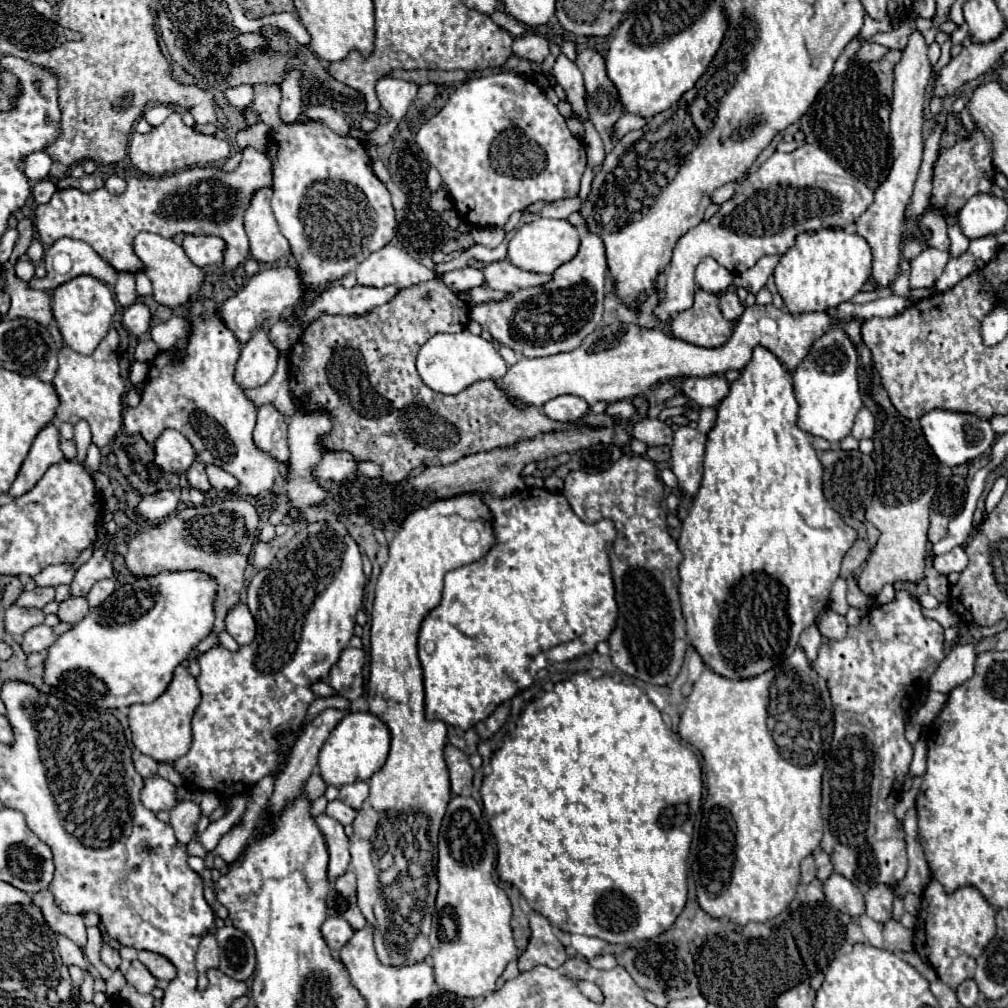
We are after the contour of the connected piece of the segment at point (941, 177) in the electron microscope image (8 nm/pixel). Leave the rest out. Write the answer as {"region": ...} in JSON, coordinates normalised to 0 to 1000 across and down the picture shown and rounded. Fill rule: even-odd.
{"region":[[[965,130],[963,136],[955,136],[947,142],[947,146],[939,150],[932,150],[932,158],[926,166],[926,193],[924,203],[936,211],[951,209],[959,197],[967,191],[981,191],[981,186],[985,182],[985,160],[983,152],[983,139],[977,138],[975,132]]]}

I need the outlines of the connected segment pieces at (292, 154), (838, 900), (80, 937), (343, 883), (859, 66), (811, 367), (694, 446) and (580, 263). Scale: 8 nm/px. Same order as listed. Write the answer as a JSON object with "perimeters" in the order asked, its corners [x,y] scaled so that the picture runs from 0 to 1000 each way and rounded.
{"perimeters":[[[[293,120],[269,128],[265,154],[271,162],[271,197],[269,205],[279,231],[289,243],[289,253],[295,261],[299,281],[309,295],[299,297],[297,305],[311,301],[311,297],[354,267],[370,249],[384,243],[394,229],[388,195],[382,184],[368,168],[368,156],[362,142],[348,134],[334,134],[320,120]]],[[[826,866],[816,876],[816,884],[820,894],[834,906],[840,906],[844,910],[854,910],[858,906],[858,894],[854,884],[848,882],[848,878],[844,878],[844,874],[840,874],[836,868]]],[[[49,884],[37,886],[33,890],[33,896],[37,896],[43,904],[43,910],[47,914],[47,918],[51,918],[51,922],[55,926],[61,926],[64,930],[68,930],[70,934],[74,934],[78,939],[84,938],[86,934],[86,926],[84,926],[84,914],[82,908],[70,908],[70,906],[63,906],[59,902],[59,898],[55,896],[53,888]]],[[[344,864],[342,868],[334,870],[330,876],[332,892],[326,894],[326,906],[338,908],[346,914],[346,918],[354,924],[364,918],[360,906],[354,900],[354,870],[350,864]]],[[[884,49],[882,68],[878,68],[876,61],[848,63],[840,72],[824,76],[805,108],[795,116],[799,140],[813,144],[826,154],[838,168],[844,168],[848,176],[860,180],[864,189],[868,189],[884,170],[882,114],[886,96],[886,68],[892,59],[894,51]]],[[[828,326],[816,332],[813,338],[809,338],[797,362],[793,362],[793,366],[789,366],[785,374],[789,394],[793,400],[791,412],[793,426],[807,434],[820,436],[826,441],[844,432],[846,416],[850,408],[856,404],[856,400],[850,380],[850,348],[844,342],[844,338],[840,338],[840,332],[836,328]]],[[[674,424],[668,432],[666,465],[672,471],[674,483],[680,491],[691,489],[695,481],[699,439],[701,439],[701,432],[686,424]]],[[[580,229],[574,251],[549,271],[551,279],[537,283],[535,287],[511,289],[503,299],[469,303],[467,316],[485,328],[495,340],[521,354],[543,354],[566,348],[596,320],[598,297],[600,289],[604,289],[604,286],[600,287],[600,267],[602,255],[596,235]]]]}

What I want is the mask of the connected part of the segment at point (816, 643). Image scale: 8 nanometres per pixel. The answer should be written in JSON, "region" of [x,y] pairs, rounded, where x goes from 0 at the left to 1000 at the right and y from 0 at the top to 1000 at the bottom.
{"region":[[[807,620],[805,624],[799,624],[799,626],[795,628],[793,640],[795,640],[795,644],[799,646],[799,650],[801,650],[803,656],[809,656],[809,654],[811,654],[811,646],[813,646],[814,638],[816,638],[816,632],[813,630],[813,626],[811,626],[809,620]]]}

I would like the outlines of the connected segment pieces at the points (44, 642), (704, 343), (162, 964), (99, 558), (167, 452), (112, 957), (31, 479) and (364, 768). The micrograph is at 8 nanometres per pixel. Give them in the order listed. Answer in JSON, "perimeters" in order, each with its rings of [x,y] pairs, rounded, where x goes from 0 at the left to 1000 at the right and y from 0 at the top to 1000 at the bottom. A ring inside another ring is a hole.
{"perimeters":[[[[37,620],[37,622],[33,622],[25,628],[25,634],[23,634],[21,642],[23,642],[25,648],[37,648],[37,646],[49,644],[55,638],[55,634],[57,634],[57,630],[55,630],[53,622]]],[[[691,287],[689,303],[666,318],[666,328],[678,338],[701,346],[715,344],[727,330],[713,307],[713,293],[697,287]]],[[[138,943],[136,949],[156,971],[164,971],[170,973],[174,969],[174,959],[170,957],[170,953],[166,953],[162,947],[150,945],[150,943]]],[[[96,543],[92,547],[90,555],[76,564],[74,574],[72,574],[72,578],[68,582],[70,582],[70,588],[74,592],[78,592],[78,590],[86,590],[88,584],[96,576],[100,576],[100,574],[112,574],[112,572],[114,570],[112,570],[112,559],[110,559],[110,555],[106,555],[104,545]]],[[[174,426],[162,428],[160,434],[152,438],[152,445],[154,445],[154,459],[162,467],[170,467],[170,469],[186,467],[193,459],[193,453],[195,453],[186,434],[182,434],[182,430]]],[[[102,936],[102,938],[100,938],[100,953],[102,953],[108,961],[116,961],[118,955],[120,955],[118,943],[114,943],[110,938]]],[[[47,422],[35,434],[29,451],[19,465],[17,475],[13,477],[11,485],[7,487],[9,493],[15,495],[15,493],[29,489],[39,479],[39,475],[45,471],[45,467],[53,459],[59,459],[61,455],[63,455],[63,449],[59,445],[59,428],[55,426],[55,422]]],[[[366,705],[344,707],[336,715],[336,719],[326,727],[324,735],[316,745],[318,771],[322,773],[324,779],[332,779],[332,781],[352,777],[356,773],[364,775],[370,767],[374,767],[380,761],[386,749],[386,739],[388,739],[388,727],[374,709]]]]}

